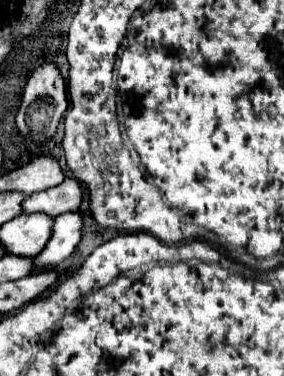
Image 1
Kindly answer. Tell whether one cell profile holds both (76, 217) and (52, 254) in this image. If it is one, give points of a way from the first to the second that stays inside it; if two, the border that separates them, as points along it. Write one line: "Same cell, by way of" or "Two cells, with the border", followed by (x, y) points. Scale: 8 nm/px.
Same cell, by way of (69, 237), (59, 251)

